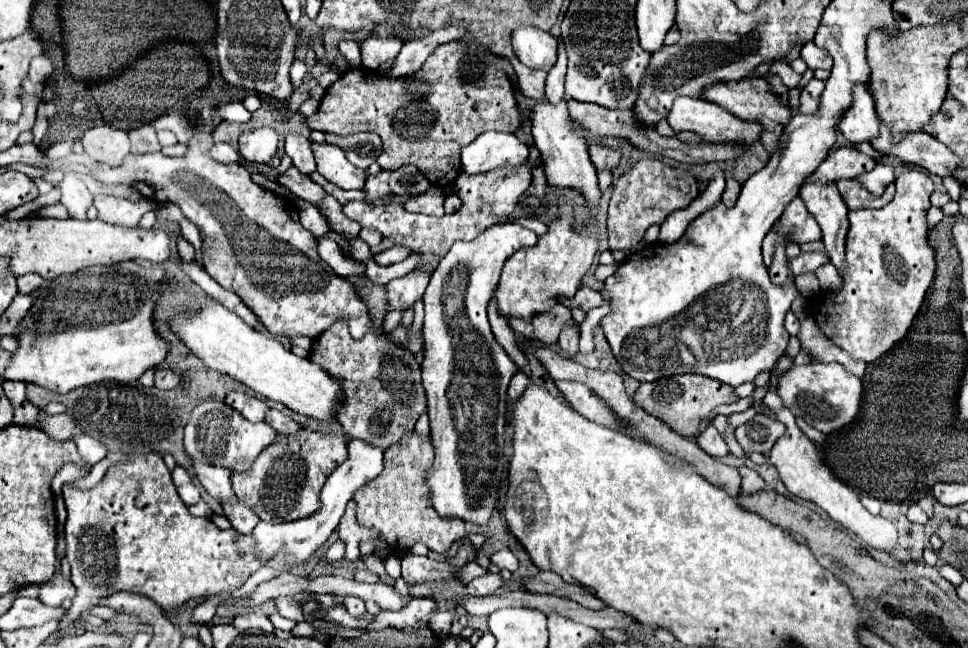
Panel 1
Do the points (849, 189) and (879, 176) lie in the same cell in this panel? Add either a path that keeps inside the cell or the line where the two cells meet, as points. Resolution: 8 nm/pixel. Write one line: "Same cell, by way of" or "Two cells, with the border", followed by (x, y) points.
Two cells, with the border (855, 179), (858, 180), (862, 185), (864, 185), (866, 189), (869, 189), (870, 193), (872, 193), (872, 195), (875, 196), (882, 196), (888, 185)

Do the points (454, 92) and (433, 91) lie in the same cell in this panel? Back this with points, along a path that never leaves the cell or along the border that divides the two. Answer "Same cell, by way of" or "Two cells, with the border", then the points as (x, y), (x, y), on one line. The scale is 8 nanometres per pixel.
Same cell, by way of (444, 88)

